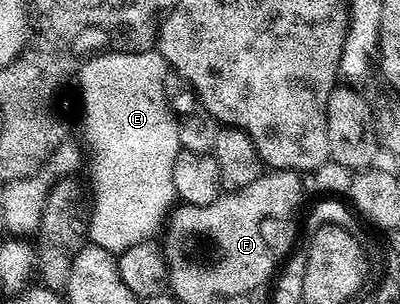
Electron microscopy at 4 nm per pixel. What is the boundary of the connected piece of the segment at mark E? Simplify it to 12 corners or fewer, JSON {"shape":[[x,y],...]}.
{"shape":[[151,48],[79,65],[93,245],[153,239],[182,145]]}

